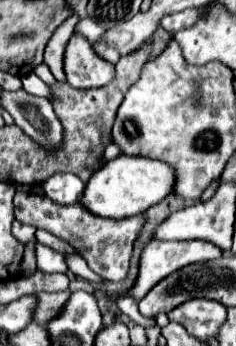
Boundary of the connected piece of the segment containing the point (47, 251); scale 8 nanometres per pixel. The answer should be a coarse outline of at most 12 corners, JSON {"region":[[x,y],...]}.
{"region":[[36,241],[38,271],[66,273],[62,255]]}

